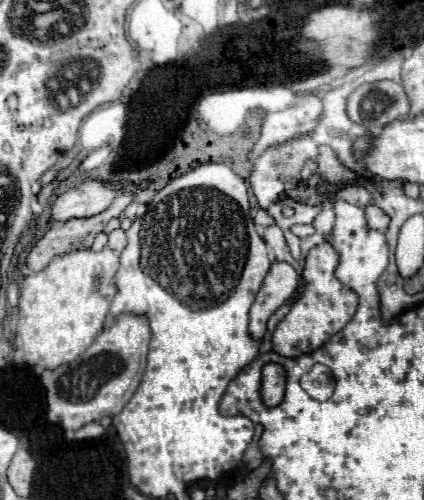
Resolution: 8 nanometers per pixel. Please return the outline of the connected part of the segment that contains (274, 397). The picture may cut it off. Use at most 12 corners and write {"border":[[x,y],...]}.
{"border":[[280,364],[262,368],[260,396],[266,406],[284,398],[286,372]]}

